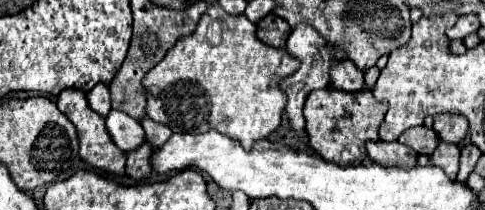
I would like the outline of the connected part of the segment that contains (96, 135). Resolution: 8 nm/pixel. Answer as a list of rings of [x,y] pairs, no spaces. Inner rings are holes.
[[[66,89],[58,95],[58,109],[62,113],[66,113],[66,117],[76,125],[78,129],[78,139],[80,139],[80,159],[84,163],[88,163],[90,167],[96,167],[104,173],[112,173],[112,175],[124,175],[124,163],[126,163],[126,155],[114,145],[114,141],[110,139],[106,127],[104,127],[104,117],[100,117],[96,111],[92,111],[86,103],[86,93],[78,91],[78,89]]]

